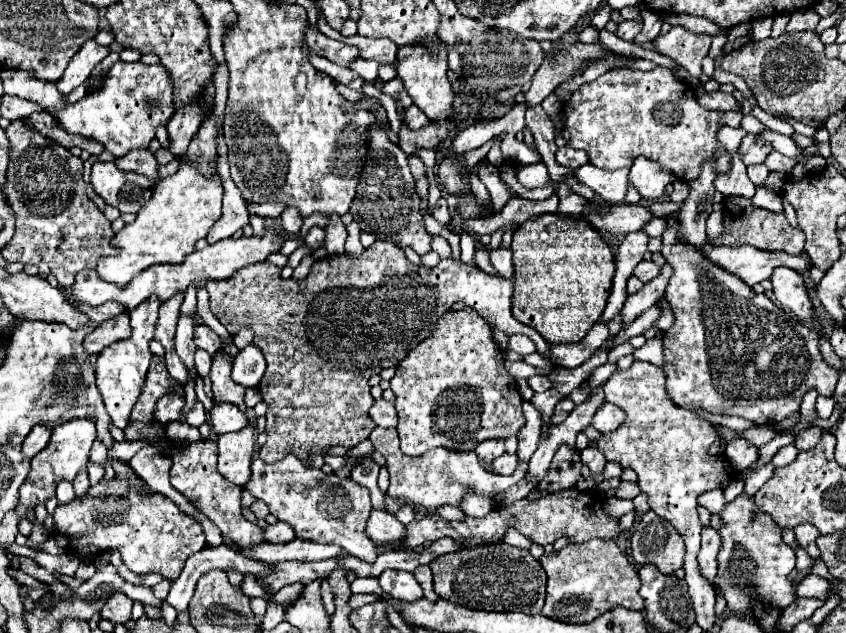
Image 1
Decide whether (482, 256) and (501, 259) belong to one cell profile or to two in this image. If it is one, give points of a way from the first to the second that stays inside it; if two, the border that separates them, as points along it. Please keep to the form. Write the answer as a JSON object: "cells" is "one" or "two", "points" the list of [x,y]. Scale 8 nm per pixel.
{"cells":"two","points":[[490,250],[490,262],[492,263],[495,275]]}

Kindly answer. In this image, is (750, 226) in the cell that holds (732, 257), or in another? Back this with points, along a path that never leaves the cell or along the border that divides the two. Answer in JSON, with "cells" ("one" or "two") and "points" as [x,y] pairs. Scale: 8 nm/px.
{"cells":"two","points":[[707,243],[731,247],[750,245],[754,248],[758,248],[758,250],[782,251],[786,254],[796,256],[804,255]]}

